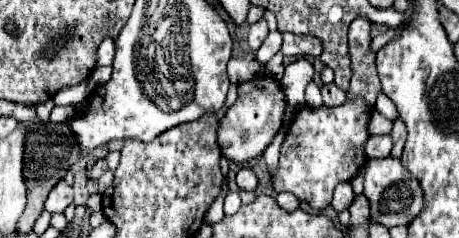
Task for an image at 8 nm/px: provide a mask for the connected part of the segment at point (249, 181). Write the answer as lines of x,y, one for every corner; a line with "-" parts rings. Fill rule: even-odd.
240,168
240,172
236,174
236,184
240,190
250,190
254,192
258,186
258,178
250,168

